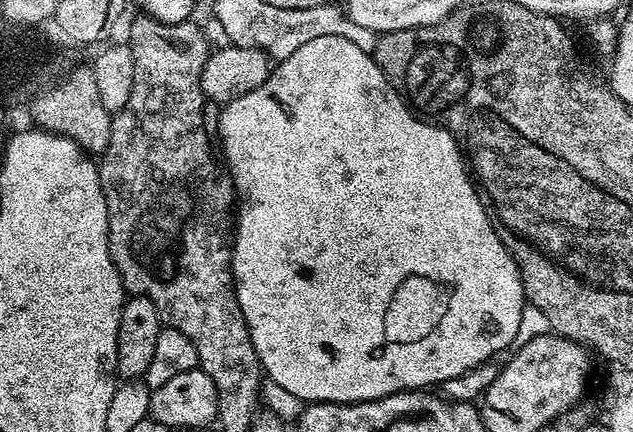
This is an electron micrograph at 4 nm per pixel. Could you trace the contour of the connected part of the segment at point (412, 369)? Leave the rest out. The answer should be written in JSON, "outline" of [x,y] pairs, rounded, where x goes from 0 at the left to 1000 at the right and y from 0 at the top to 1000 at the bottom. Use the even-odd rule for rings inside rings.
{"outline":[[[504,81],[504,90],[491,90],[488,100],[479,100],[479,109],[472,109],[472,118],[466,118],[458,132],[442,134],[439,150],[444,153],[439,160],[436,153],[414,197],[403,201],[393,215],[379,218],[360,236],[351,250],[355,255],[348,255],[343,275],[343,306],[346,310],[346,336],[352,347],[352,373],[359,384],[362,412],[368,417],[371,440],[371,537],[365,551],[368,664],[374,671],[378,711],[387,731],[387,745],[397,775],[397,794],[403,803],[406,829],[412,836],[417,870],[427,882],[441,887],[441,896],[460,905],[460,914],[466,914],[477,933],[528,928],[537,938],[559,938],[569,928],[597,928],[619,910],[633,910],[638,900],[676,903],[679,896],[695,894],[705,882],[719,877],[719,868],[731,868],[731,859],[771,838],[779,831],[784,817],[791,817],[804,796],[812,796],[817,789],[821,729],[826,727],[826,711],[831,704],[823,630],[814,609],[814,600],[804,588],[804,574],[791,560],[782,535],[768,468],[738,389],[738,375],[717,317],[697,292],[682,287],[660,269],[643,241],[640,227],[627,213],[626,201],[605,174],[605,164],[597,155],[588,130],[567,118],[567,109],[561,109],[561,100],[555,100],[555,90],[542,90],[536,81]]]}

